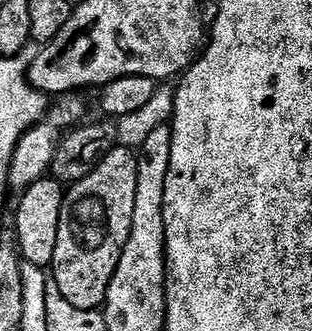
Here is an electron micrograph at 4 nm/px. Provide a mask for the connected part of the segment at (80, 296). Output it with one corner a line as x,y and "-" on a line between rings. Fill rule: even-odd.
115,145
114,149
104,156
104,160
91,174
84,176
84,180
73,183
63,193
62,207
60,208
60,232
56,232
56,256
52,263
52,277
59,284
60,292
75,308
97,310
106,301
108,284
116,272
116,264
120,264
120,256
124,252
124,244
128,244
128,236
132,232
132,208
136,208
136,172
138,171
138,156
131,147

